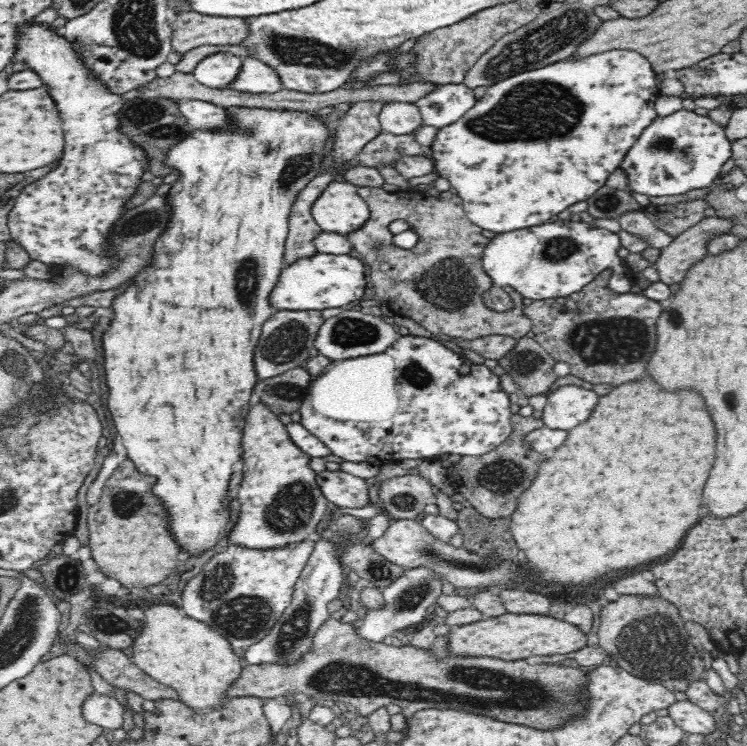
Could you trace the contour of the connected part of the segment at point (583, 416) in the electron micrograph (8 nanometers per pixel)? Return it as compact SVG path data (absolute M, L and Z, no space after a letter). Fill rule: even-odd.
M564 385L547 395L541 419L551 430L570 431L589 419L599 396L575 385Z

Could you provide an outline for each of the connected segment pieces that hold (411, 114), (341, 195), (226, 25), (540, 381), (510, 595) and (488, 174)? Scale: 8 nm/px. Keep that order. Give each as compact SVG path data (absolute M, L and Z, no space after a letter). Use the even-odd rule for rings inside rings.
M386 103L378 114L381 129L395 135L411 134L423 124L415 103Z
M334 180L315 200L311 208L311 215L322 231L346 236L366 224L366 221L370 218L370 209L367 202L357 192L356 185Z
M180 12L170 19L172 48L180 54L198 46L236 45L249 35L248 21L241 17L200 15Z
M525 336L517 338L516 346L506 356L497 359L497 365L502 366L528 397L548 392L558 377L554 364L555 360L537 340Z
M501 588L497 593L508 612L512 614L548 615L550 600L540 593L515 588Z
M611 50L593 54L586 57L558 61L544 68L520 72L500 80L497 84L488 87L486 94L476 101L469 111L466 111L456 122L447 127L438 129L435 140L428 147L430 158L433 160L436 172L442 178L446 178L451 184L452 191L463 200L463 208L468 220L476 224L480 229L498 234L513 232L520 228L540 226L546 224L552 216L560 214L576 202L589 199L600 187L605 185L608 176L620 166L624 155L635 143L637 136L658 116L655 111L655 101L660 96L656 84L656 73L651 64L639 53L631 50Z

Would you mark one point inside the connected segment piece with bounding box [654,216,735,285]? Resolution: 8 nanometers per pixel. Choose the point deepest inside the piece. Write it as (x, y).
(691, 246)

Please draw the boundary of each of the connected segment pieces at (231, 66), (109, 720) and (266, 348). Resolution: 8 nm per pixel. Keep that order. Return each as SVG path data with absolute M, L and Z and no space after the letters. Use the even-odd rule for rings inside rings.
M215 52L205 56L193 68L194 78L204 87L216 90L230 89L239 75L242 58L229 52Z
M92 691L85 700L81 714L90 723L116 730L124 722L124 706L115 697Z
M280 310L263 322L256 343L255 371L260 379L281 375L292 368L305 368L320 325L325 321L320 310Z

